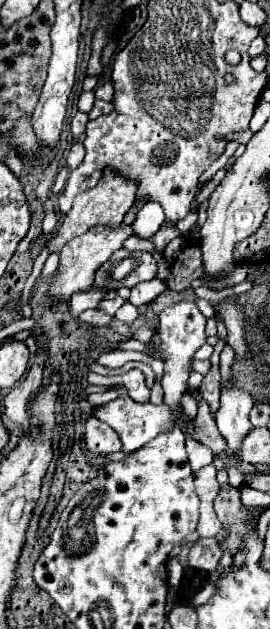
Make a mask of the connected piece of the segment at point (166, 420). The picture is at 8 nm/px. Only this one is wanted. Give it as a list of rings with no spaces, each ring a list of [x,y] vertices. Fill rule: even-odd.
[[[120,396],[120,398],[108,402],[100,410],[96,410],[94,416],[100,418],[102,422],[108,422],[118,432],[118,436],[122,438],[122,450],[124,452],[132,452],[132,450],[144,446],[146,442],[150,442],[152,438],[156,438],[160,432],[172,430],[174,426],[178,426],[180,430],[184,430],[188,434],[194,432],[194,420],[186,420],[184,410],[174,412],[166,404],[160,404],[160,406],[154,406],[150,402],[148,404],[140,404],[140,402],[134,402],[130,396]]]

